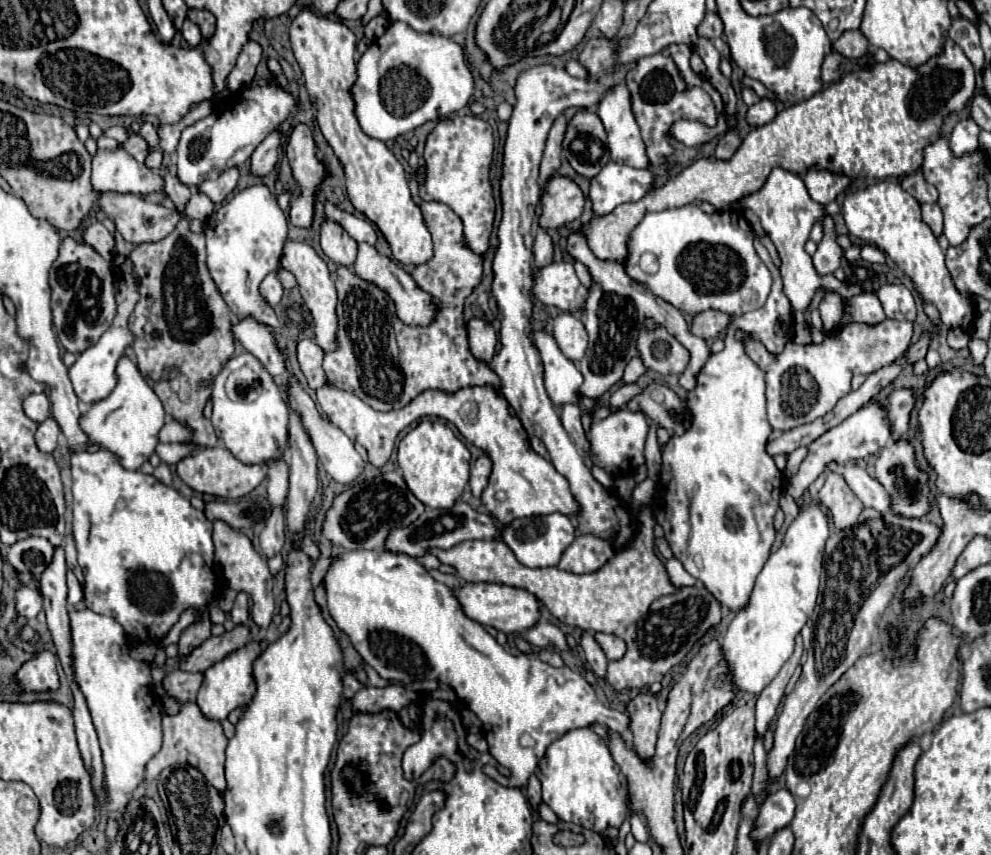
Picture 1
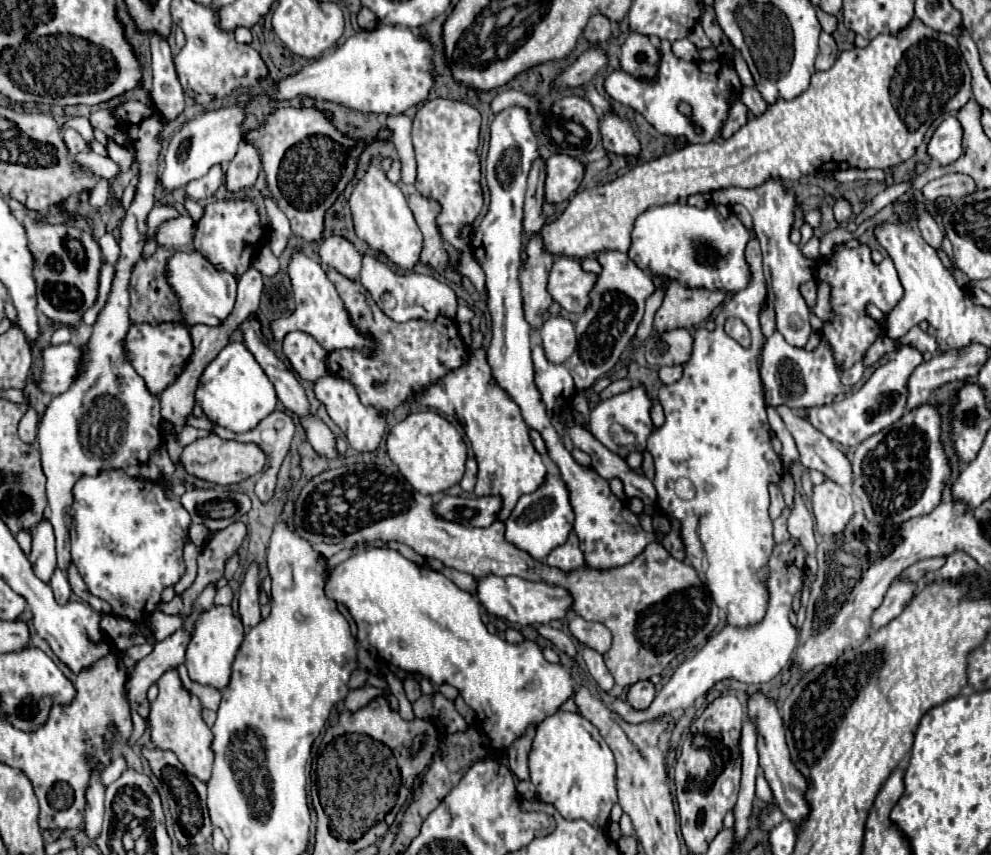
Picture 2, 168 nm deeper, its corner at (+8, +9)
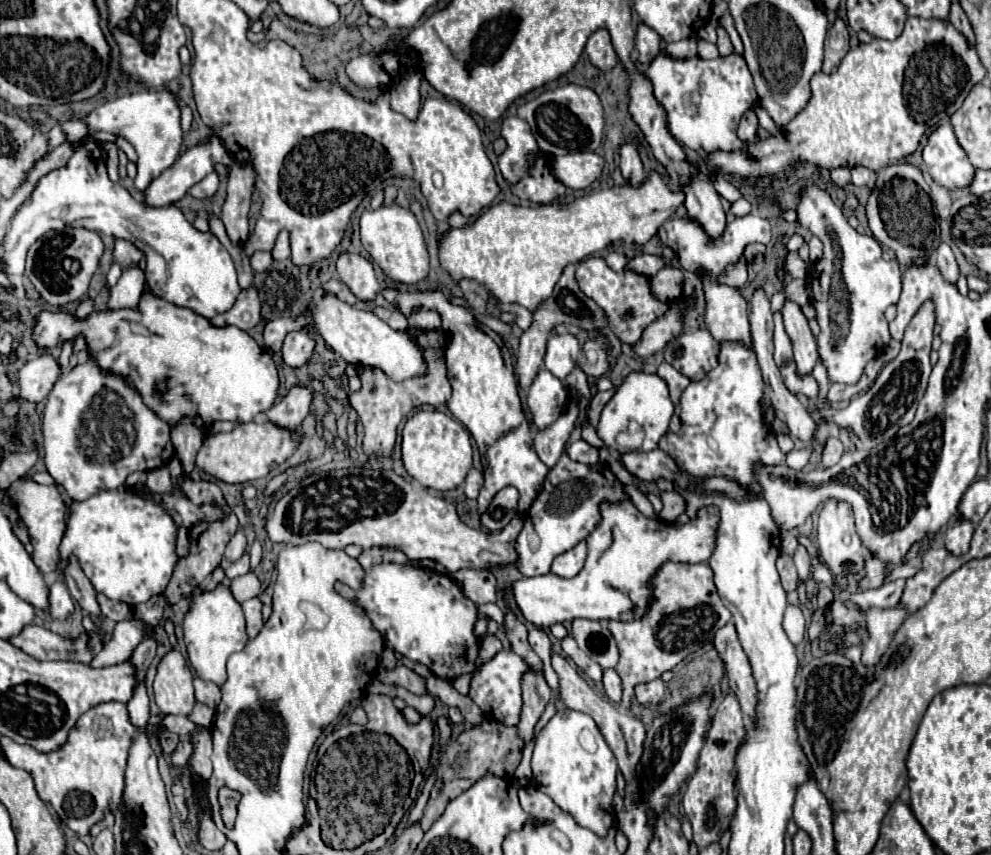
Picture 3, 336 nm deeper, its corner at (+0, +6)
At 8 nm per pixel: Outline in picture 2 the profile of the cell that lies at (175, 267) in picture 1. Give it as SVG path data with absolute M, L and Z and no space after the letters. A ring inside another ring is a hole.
M159 246L155 254L147 258L139 258L135 266L131 268L131 280L129 280L129 296L131 296L131 306L129 306L129 320L131 324L147 322L151 326L163 324L163 322L181 322L187 324L183 318L183 310L179 310L179 298L175 298L175 290L167 286L167 258L175 254L177 248L165 248Z

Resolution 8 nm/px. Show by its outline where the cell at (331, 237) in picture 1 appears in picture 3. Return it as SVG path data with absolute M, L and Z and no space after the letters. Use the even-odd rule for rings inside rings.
M341 253L337 259L337 273L359 301L373 301L381 291L373 265L361 255Z

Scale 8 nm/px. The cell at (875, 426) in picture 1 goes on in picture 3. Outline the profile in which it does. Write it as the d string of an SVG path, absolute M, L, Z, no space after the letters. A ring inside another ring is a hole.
M929 299L925 301L919 311L913 315L905 329L905 337L901 341L901 353L885 365L885 369L879 373L879 379L873 383L873 387L867 393L861 393L851 399L851 403L845 409L829 409L829 405L823 403L819 397L815 403L815 413L813 419L833 419L835 425L841 425L851 431L857 441L857 449L873 449L875 445L889 441L895 437L895 433L909 425L913 421L913 415L917 411L917 403L921 401L925 389L927 389L927 379L931 373L931 363L929 363L929 353L931 353L931 341L933 341L933 327L935 327L935 303Z

